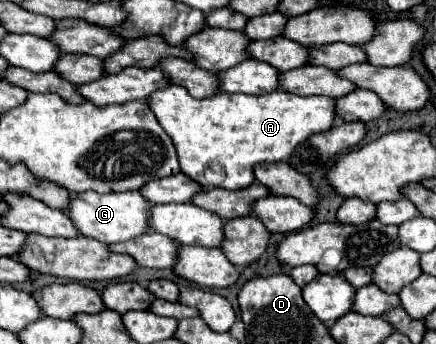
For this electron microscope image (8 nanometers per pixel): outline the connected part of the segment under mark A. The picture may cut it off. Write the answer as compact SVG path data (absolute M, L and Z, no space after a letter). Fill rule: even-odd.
M168 86L148 98L160 126L172 136L180 170L204 188L242 190L256 184L254 166L288 160L294 148L314 134L334 128L336 100L328 96L298 96L274 90L262 96L218 92L212 98L192 98L184 86Z

